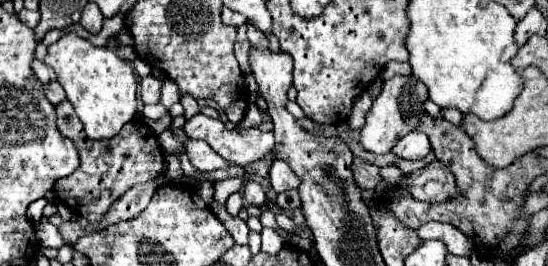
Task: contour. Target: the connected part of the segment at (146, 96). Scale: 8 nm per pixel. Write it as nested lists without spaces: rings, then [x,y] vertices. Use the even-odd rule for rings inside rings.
[[[155,76],[141,78],[141,100],[143,104],[157,104],[161,100],[161,80]]]

